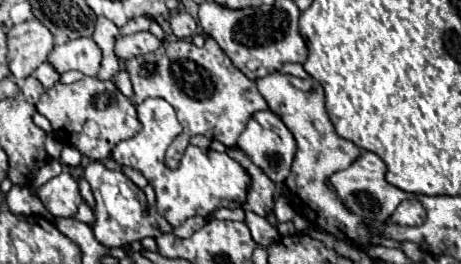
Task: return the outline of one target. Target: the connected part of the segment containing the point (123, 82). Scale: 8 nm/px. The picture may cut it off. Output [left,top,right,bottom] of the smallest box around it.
[113,71,133,99]

